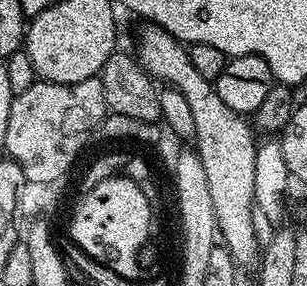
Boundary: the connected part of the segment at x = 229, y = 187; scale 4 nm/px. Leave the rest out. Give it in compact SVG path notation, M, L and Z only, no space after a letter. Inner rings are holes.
M142 25L137 34L135 57L150 78L158 83L183 92L187 104L191 104L191 116L195 119L193 138L195 153L207 172L207 188L211 192L211 204L217 217L220 241L229 251L238 267L256 267L259 262L259 245L252 228L253 193L255 192L255 130L244 117L236 114L223 100L219 100L216 85L204 78L189 59L188 49L171 36L163 27Z

